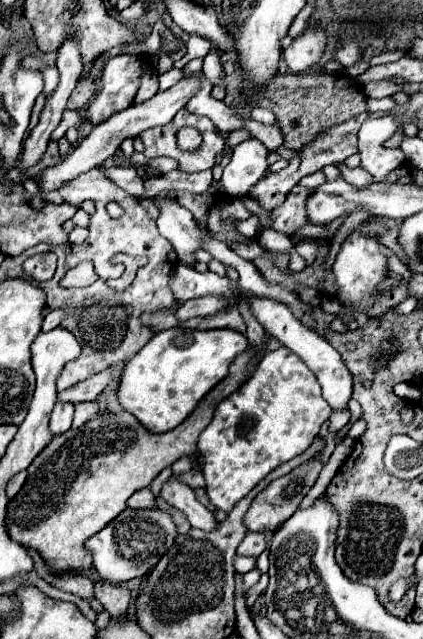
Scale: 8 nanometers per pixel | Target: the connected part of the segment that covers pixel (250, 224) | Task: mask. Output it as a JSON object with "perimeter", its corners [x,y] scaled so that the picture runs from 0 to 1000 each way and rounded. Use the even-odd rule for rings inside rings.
{"perimeter":[[[605,338],[586,341],[584,344],[565,344],[558,349],[560,362],[586,372],[600,372],[622,358],[615,352],[612,343]]]}

